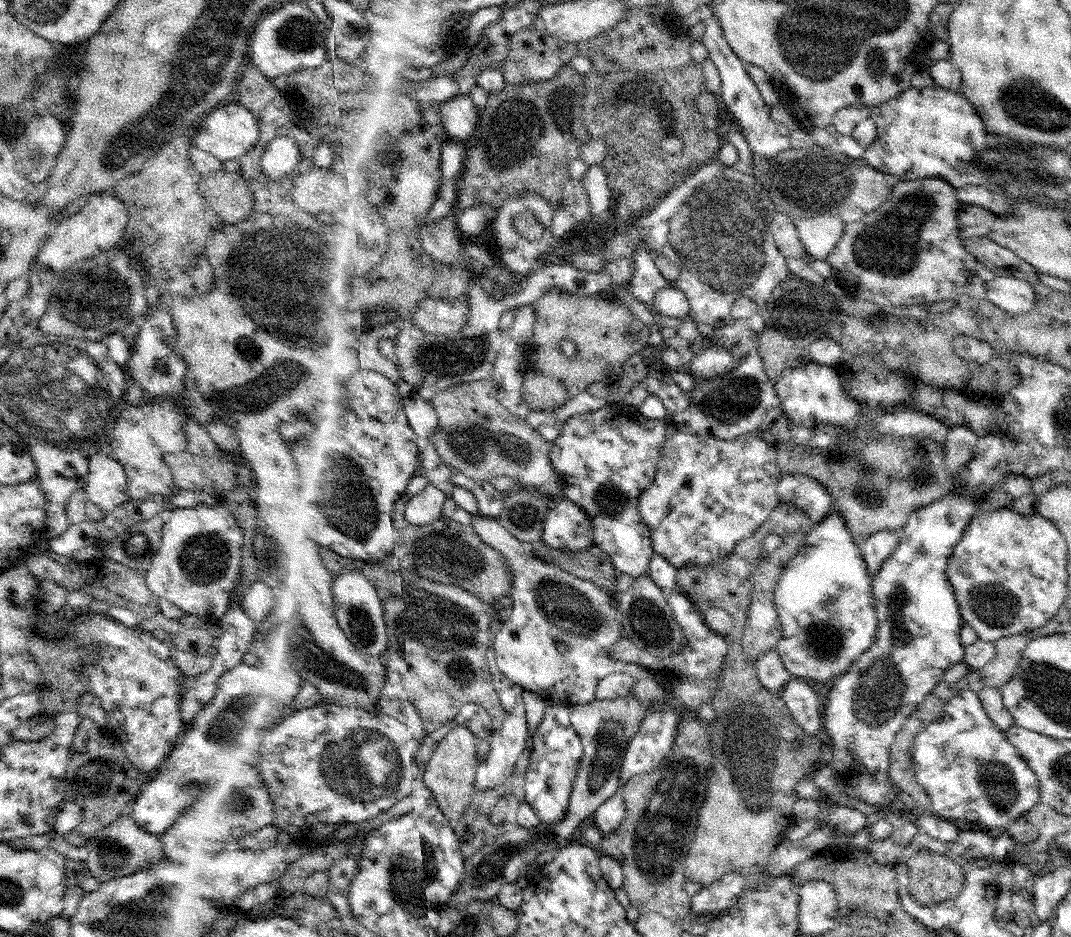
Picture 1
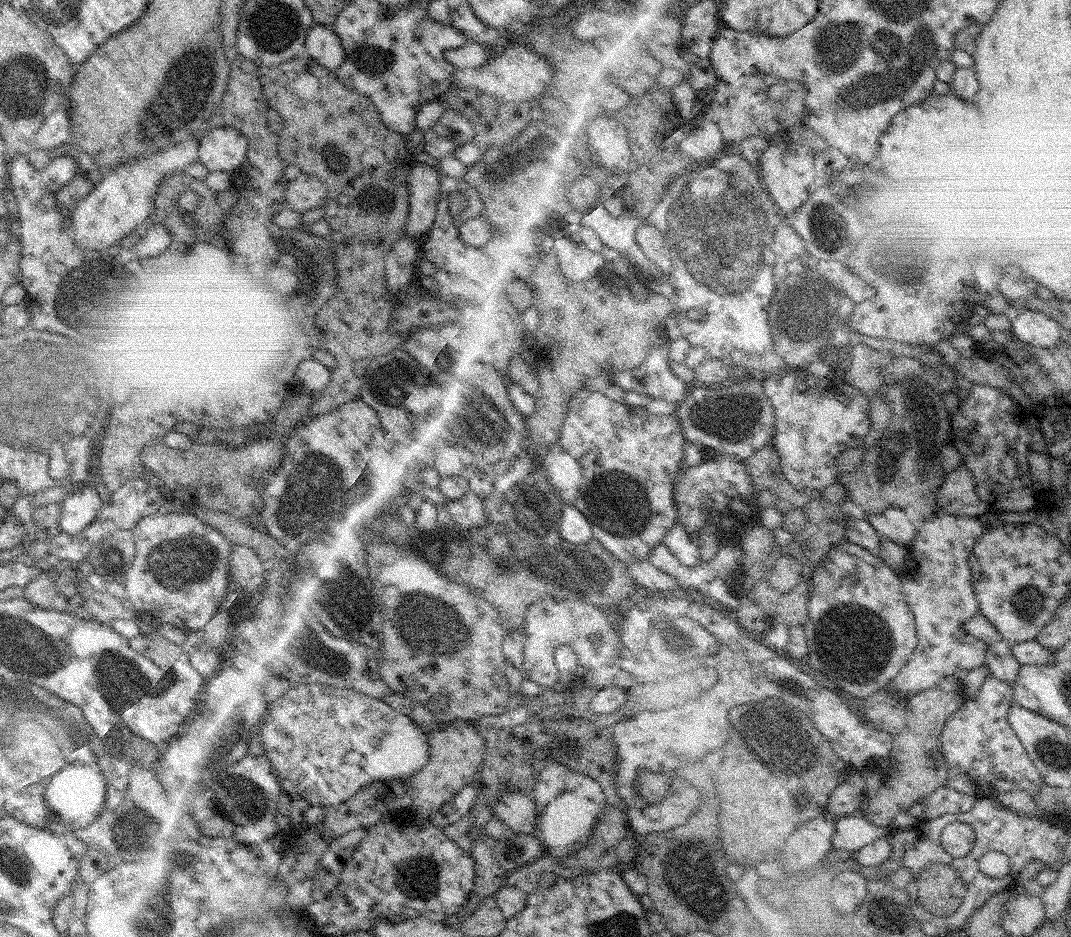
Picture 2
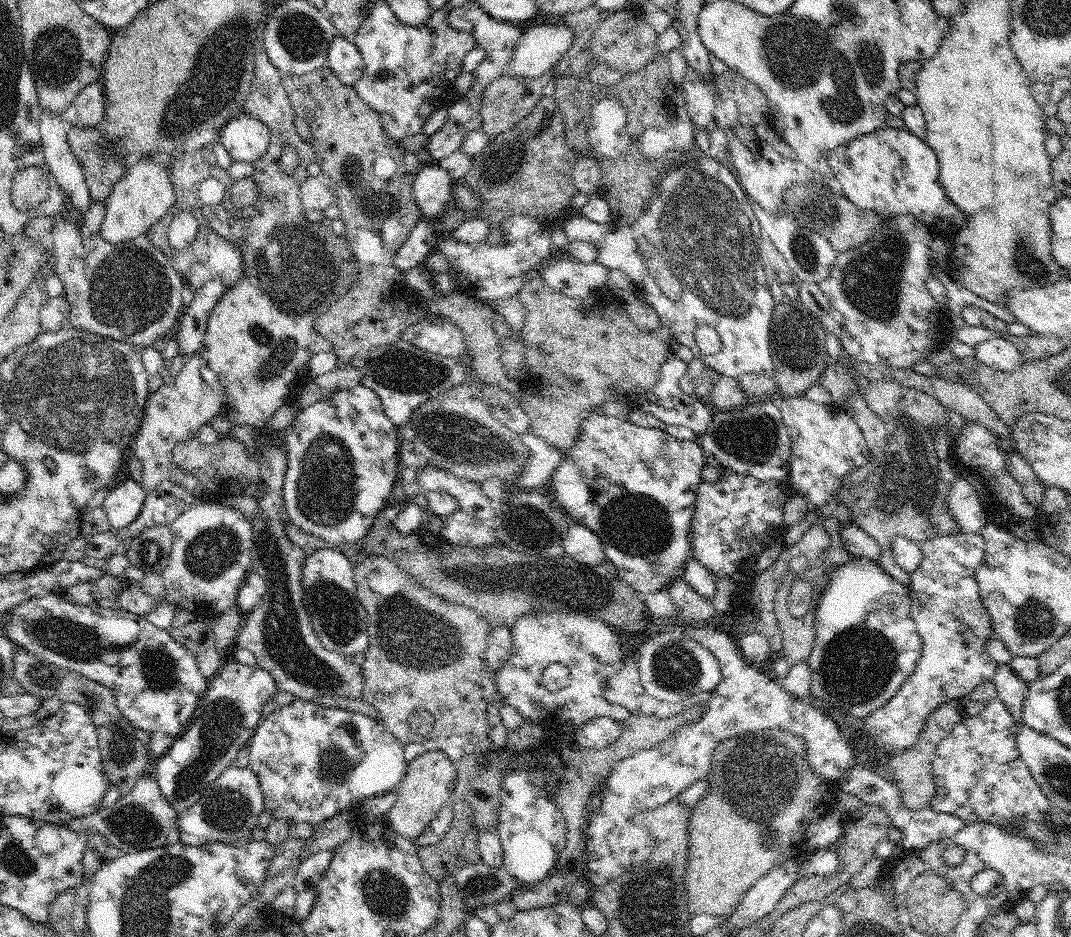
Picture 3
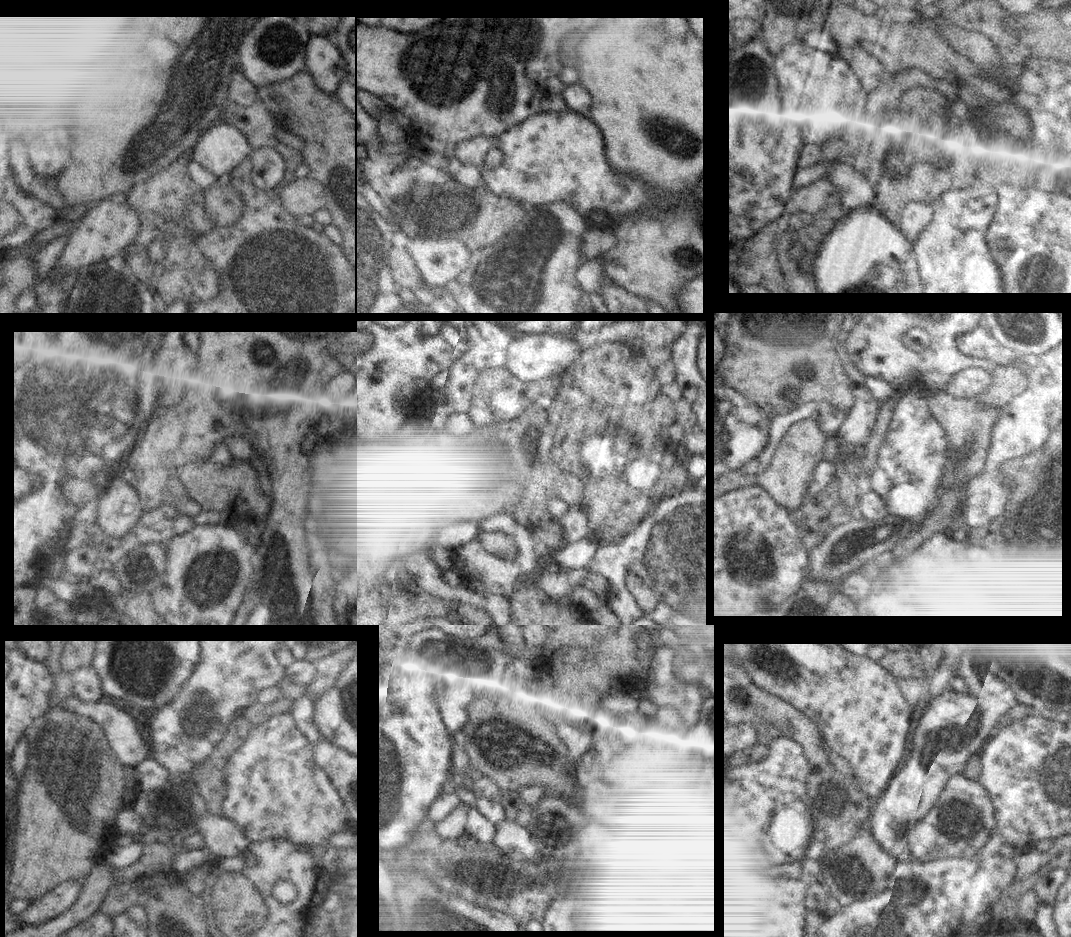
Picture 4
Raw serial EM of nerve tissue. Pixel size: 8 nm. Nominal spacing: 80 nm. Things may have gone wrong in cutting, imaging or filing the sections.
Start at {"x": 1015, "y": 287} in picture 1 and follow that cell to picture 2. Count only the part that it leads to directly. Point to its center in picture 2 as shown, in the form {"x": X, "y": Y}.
{"x": 1038, "y": 330}

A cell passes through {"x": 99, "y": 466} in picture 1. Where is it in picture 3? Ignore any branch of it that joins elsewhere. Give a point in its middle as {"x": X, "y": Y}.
{"x": 124, "y": 504}

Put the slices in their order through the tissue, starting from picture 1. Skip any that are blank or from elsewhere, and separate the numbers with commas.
1, 4, 3, 2

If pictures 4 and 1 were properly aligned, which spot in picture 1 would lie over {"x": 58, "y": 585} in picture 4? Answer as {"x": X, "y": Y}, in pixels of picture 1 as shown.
{"x": 56, "y": 563}

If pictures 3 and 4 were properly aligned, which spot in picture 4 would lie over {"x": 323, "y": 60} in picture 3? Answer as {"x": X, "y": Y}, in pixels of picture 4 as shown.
{"x": 299, "y": 61}

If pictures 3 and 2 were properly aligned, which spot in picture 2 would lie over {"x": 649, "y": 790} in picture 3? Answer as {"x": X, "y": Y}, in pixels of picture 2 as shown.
{"x": 678, "y": 747}

